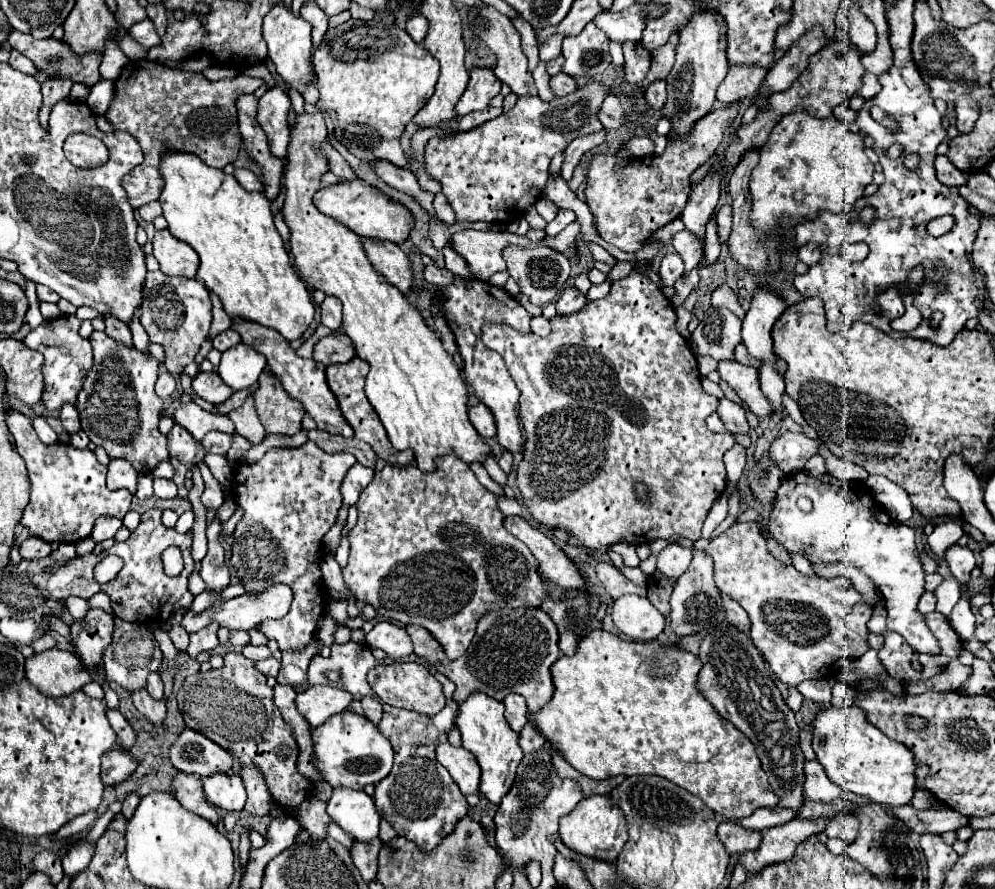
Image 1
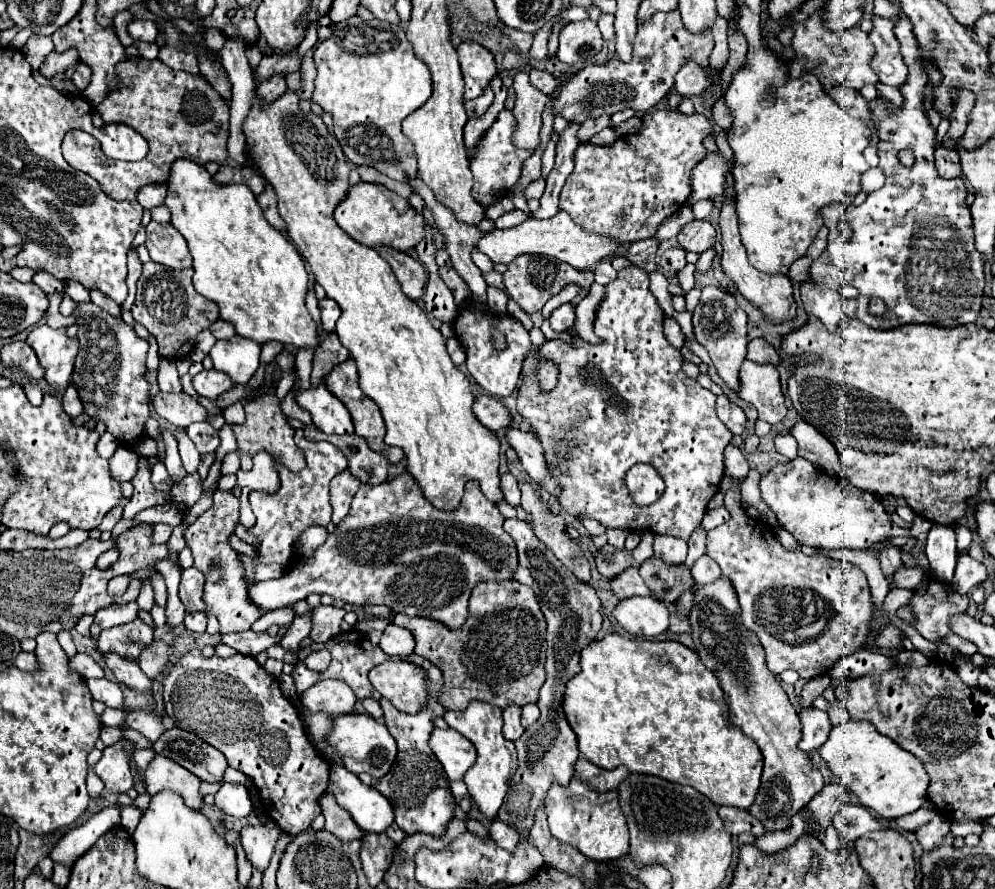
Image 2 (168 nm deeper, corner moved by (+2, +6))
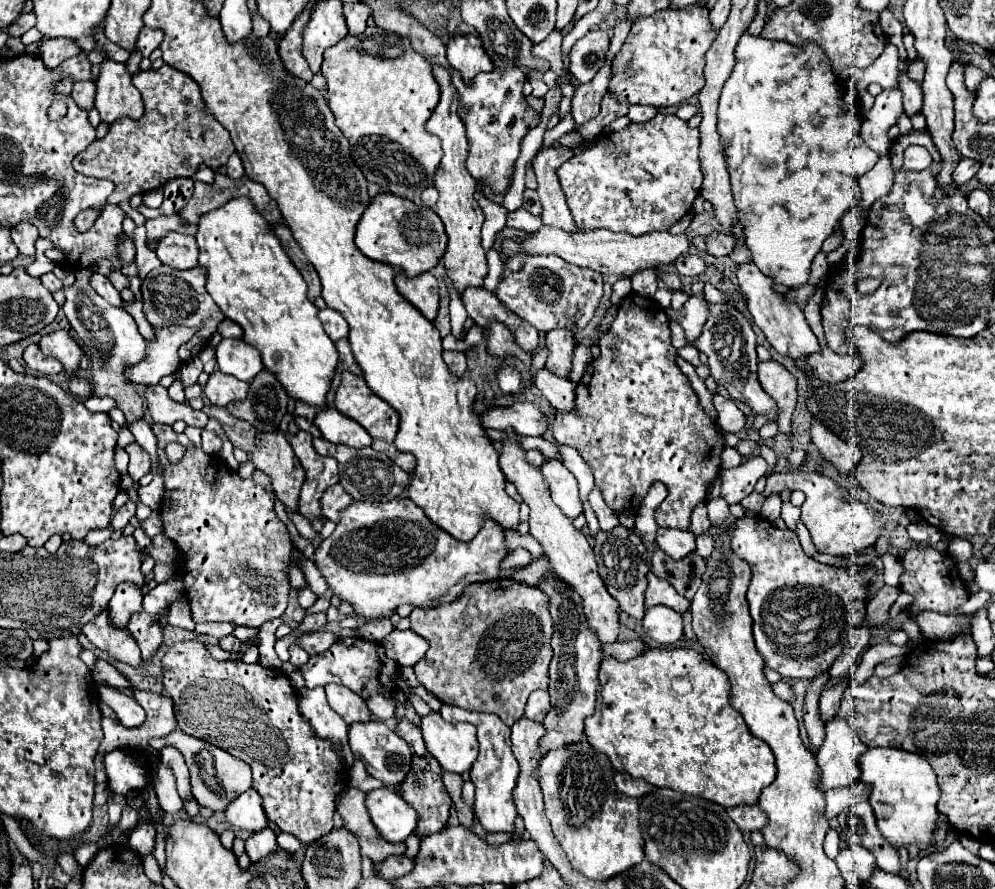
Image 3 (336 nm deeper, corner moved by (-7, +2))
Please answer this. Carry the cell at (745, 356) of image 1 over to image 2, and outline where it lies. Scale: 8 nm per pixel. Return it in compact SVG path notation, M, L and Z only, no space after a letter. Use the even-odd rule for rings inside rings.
M752 339L748 343L748 353L746 359L754 361L754 363L770 363L770 365L778 365L782 359L776 353L774 347L770 347L770 343L766 343L764 339Z

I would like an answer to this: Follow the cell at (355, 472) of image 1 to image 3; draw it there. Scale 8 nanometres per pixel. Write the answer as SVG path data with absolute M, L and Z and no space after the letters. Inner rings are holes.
M339 483L331 485L325 489L325 495L321 495L321 515L325 515L325 519L339 519L339 511L351 503L353 499L343 491Z

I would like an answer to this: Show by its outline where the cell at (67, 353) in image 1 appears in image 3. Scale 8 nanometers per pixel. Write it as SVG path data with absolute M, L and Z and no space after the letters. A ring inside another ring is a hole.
M53 331L45 335L39 347L41 351L45 351L45 355L59 359L69 375L77 373L77 365L79 365L79 359L83 357L83 349L79 347L79 343L69 331Z

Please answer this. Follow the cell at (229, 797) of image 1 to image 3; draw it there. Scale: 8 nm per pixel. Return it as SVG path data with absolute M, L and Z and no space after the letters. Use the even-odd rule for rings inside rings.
M249 789L245 793L241 793L225 811L227 821L241 829L241 831L249 831L249 833L257 833L263 831L269 823L265 809L261 805L261 797L255 789Z

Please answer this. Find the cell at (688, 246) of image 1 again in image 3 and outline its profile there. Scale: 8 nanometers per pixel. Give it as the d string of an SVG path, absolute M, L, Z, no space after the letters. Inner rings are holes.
M711 233L707 237L707 249L713 257L727 257L737 247L737 237L733 233Z

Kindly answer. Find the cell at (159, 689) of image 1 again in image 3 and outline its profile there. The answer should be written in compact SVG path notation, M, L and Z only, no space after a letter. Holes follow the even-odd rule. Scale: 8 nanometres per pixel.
M147 611L133 613L133 617L127 623L127 631L135 637L143 659L149 659L157 651L157 647L163 643L163 633L159 623Z

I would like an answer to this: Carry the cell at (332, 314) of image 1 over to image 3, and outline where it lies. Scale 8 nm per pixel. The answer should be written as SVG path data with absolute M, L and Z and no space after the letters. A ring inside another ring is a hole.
M321 309L321 311L319 311L319 319L321 319L321 323L323 323L325 333L327 333L333 341L339 341L339 339L347 337L349 325L347 325L347 321L345 321L337 311L333 311L333 309Z

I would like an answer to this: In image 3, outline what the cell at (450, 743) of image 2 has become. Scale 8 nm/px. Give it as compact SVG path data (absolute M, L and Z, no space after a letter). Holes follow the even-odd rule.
M431 711L427 717L421 717L421 731L427 751L447 771L469 771L477 759L479 745L471 723L449 723L441 719L439 711Z

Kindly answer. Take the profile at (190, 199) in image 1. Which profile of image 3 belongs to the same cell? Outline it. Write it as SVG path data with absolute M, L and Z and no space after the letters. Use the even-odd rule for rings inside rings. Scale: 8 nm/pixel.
M233 199L225 207L209 211L199 219L197 227L199 231L195 239L199 245L199 265L207 269L207 291L213 301L227 319L243 327L243 341L261 351L263 369L277 375L277 381L285 387L289 397L325 409L331 379L337 369L337 349L317 319L317 307L307 299L307 283L301 279L301 273L287 257L275 233L269 231L265 219L257 215L249 199Z

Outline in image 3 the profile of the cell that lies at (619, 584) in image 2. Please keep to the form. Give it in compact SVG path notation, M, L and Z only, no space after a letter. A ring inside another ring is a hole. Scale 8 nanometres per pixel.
M649 573L649 587L645 591L645 607L653 607L653 605L665 605L675 609L677 613L687 613L689 611L689 599L681 597L669 583L665 583L663 579L655 577Z

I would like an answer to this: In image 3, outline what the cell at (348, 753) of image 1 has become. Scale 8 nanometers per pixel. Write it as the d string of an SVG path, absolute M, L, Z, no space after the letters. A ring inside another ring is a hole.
M383 721L353 723L349 727L349 747L353 755L365 763L369 775L381 779L387 787L399 785L411 769L411 747L399 735L395 735L395 731L391 731Z

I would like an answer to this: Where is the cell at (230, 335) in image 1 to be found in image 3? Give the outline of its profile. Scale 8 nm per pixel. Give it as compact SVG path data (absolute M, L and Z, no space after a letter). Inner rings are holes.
M225 319L223 323L219 323L217 331L219 331L223 337L233 337L233 339L241 339L241 335L243 335L243 329L241 329L237 323L229 321L229 319Z

